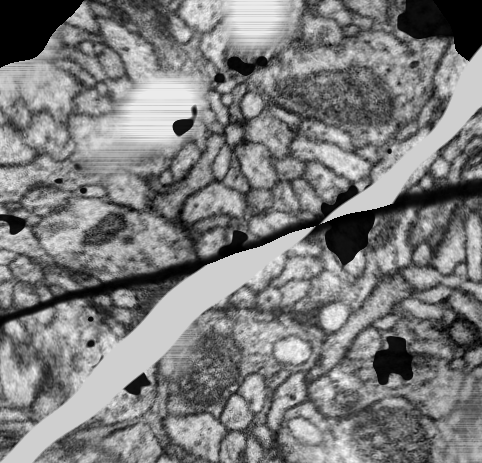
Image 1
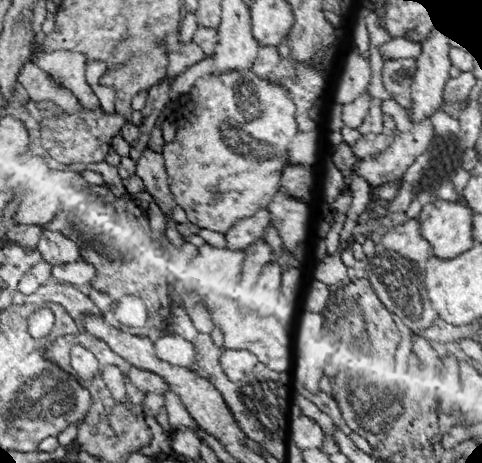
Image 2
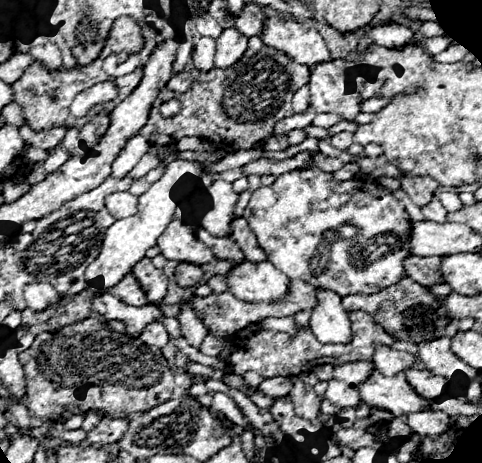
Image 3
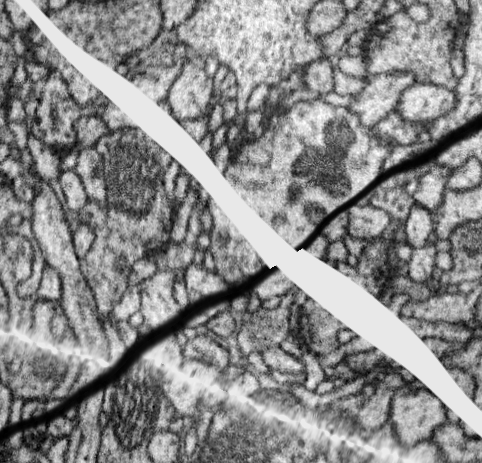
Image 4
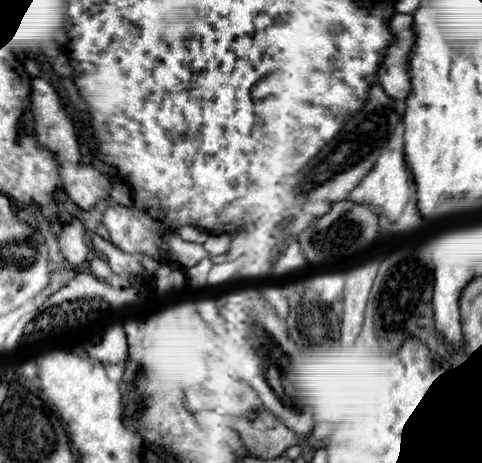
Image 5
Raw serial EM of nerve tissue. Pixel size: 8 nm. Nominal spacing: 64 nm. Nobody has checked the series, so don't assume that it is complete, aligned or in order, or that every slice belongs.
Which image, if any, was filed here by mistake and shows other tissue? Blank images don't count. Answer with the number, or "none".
5

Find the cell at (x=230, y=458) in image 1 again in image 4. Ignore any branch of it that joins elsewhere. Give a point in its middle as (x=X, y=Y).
(x=88, y=132)

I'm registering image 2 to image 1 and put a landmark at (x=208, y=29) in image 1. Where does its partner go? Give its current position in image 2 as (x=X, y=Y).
(x=418, y=234)

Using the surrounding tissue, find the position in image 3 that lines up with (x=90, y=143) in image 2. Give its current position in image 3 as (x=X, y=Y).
(x=334, y=99)

